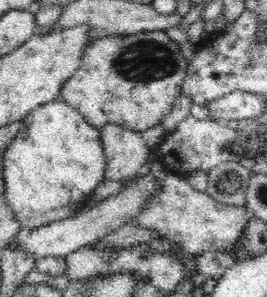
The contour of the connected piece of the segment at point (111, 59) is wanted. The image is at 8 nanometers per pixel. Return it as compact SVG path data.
M142 31L136 35L108 36L93 40L82 55L82 63L76 74L64 83L60 99L75 107L84 119L96 128L106 123L126 126L135 132L146 131L162 120L174 105L174 99L180 95L180 87L187 77L189 60L184 57L178 42L172 40L163 31Z

